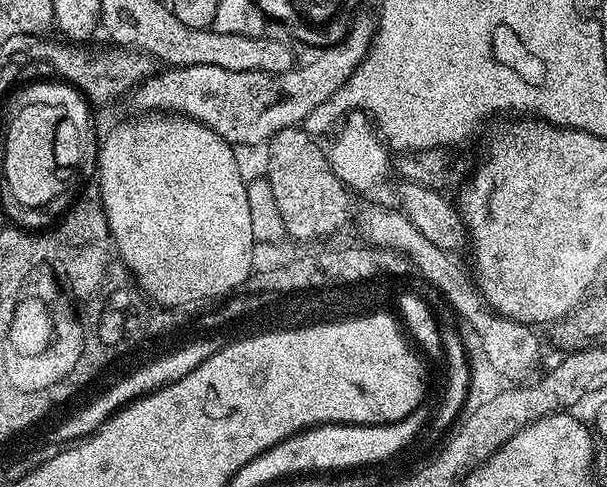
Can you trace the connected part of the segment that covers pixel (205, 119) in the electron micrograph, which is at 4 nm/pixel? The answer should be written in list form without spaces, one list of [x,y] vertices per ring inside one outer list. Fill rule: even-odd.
[[[372,21],[357,22],[342,42],[326,45],[318,58],[306,66],[298,65],[282,74],[255,72],[231,72],[227,68],[215,68],[215,64],[195,64],[165,68],[154,73],[132,91],[134,111],[168,112],[194,118],[199,124],[211,128],[234,148],[268,143],[280,130],[304,123],[305,117],[319,104],[323,104],[339,88],[343,88],[350,76],[359,68],[373,43],[375,26]]]

